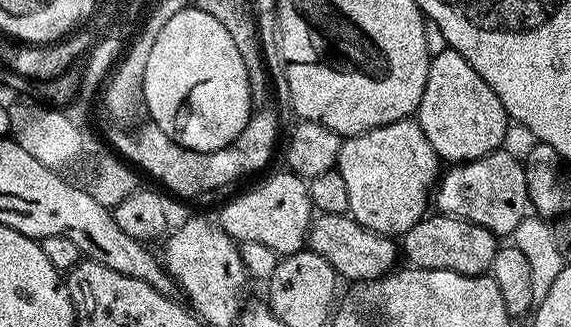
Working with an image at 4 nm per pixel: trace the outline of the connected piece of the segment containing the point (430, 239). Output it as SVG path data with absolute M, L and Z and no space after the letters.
M431 213L406 231L402 236L401 245L410 266L421 267L425 271L486 275L490 272L491 262L497 250L497 236L495 232L469 219L458 219L456 215Z

